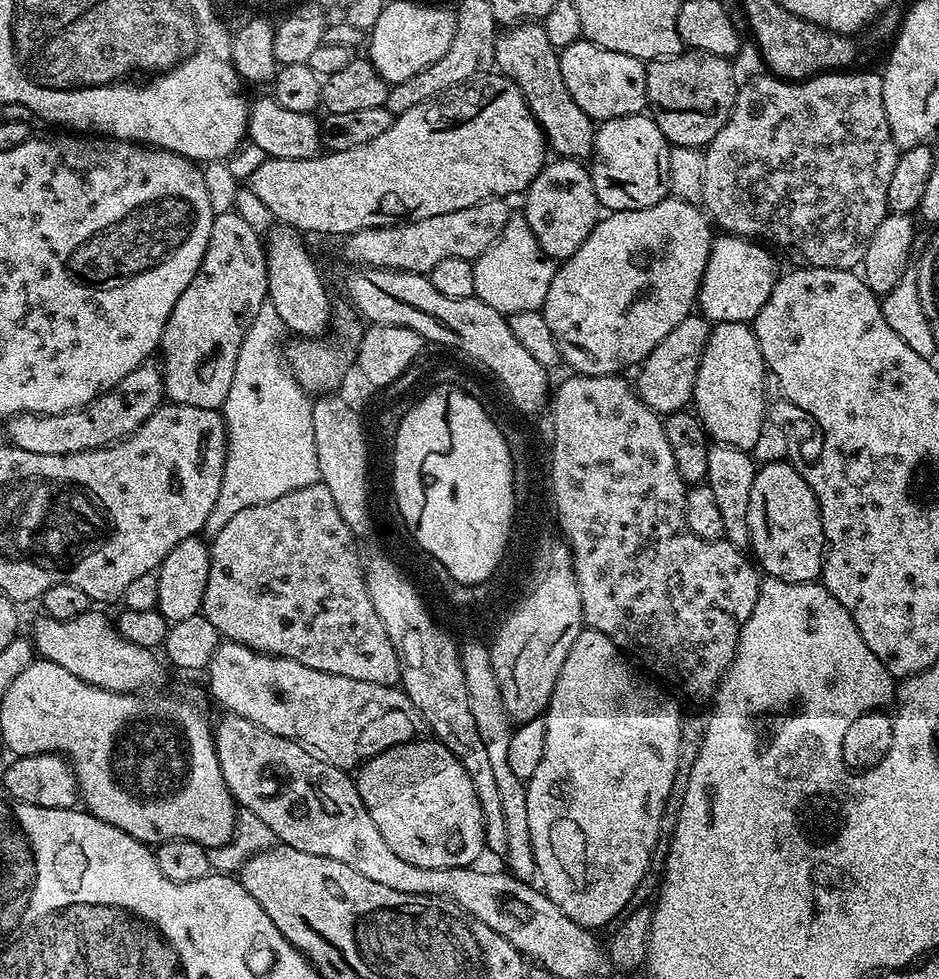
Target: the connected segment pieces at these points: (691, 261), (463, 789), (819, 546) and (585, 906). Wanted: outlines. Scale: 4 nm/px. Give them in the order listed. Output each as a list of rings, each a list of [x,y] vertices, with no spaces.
[[[679,198],[646,206],[646,210],[608,212],[601,218],[590,230],[590,238],[557,267],[550,290],[546,290],[542,311],[554,342],[558,342],[561,361],[582,376],[614,376],[643,365],[658,342],[682,318],[693,315],[697,307],[702,274],[714,239],[711,227],[703,207]]]
[[[417,738],[411,740],[408,744],[399,744],[382,754],[373,756],[371,760],[365,760],[359,769],[358,775],[355,777],[358,794],[370,814],[370,818],[374,818],[374,826],[378,826],[378,834],[382,834],[382,838],[386,838],[386,846],[390,846],[390,850],[394,850],[394,854],[398,854],[398,858],[403,858],[405,862],[410,862],[414,866],[422,866],[423,868],[466,868],[475,865],[480,852],[483,853],[485,851],[485,846],[484,819],[478,804],[478,794],[474,790],[474,782],[470,782],[470,774],[466,774],[462,762],[458,762],[456,755],[445,744],[440,743],[435,738],[424,739]]]
[[[780,460],[757,467],[754,486],[750,486],[750,514],[748,515],[750,538],[752,539],[750,552],[755,563],[771,579],[791,584],[807,584],[815,581],[821,575],[824,567],[826,551],[824,527],[814,490],[810,490],[810,486],[804,481],[804,475],[801,474],[799,467],[795,463],[793,465],[788,463]]]
[[[587,626],[580,631],[578,638],[574,638],[574,646],[570,646],[570,654],[566,654],[547,711],[542,716],[546,726],[546,750],[542,754],[542,762],[538,762],[538,770],[534,770],[532,777],[526,781],[530,842],[533,844],[536,875],[542,885],[542,891],[550,898],[550,902],[554,902],[554,906],[558,906],[558,910],[562,910],[562,914],[566,914],[566,918],[589,930],[600,930],[603,924],[611,925],[629,907],[630,898],[633,897],[638,882],[653,867],[652,855],[655,854],[656,843],[660,840],[664,807],[672,796],[672,787],[675,786],[676,775],[680,772],[680,708],[676,705],[677,697],[667,696],[659,683],[653,682],[647,675],[639,676],[628,663],[629,657],[614,641],[606,638],[606,634]]]

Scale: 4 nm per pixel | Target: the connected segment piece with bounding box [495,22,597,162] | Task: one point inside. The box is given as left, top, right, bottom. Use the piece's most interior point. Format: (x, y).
(524, 54)

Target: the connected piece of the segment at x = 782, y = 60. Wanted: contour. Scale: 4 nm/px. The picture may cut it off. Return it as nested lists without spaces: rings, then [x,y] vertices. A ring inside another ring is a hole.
[[[777,6],[776,10],[780,14],[776,16],[772,28],[756,28],[750,33],[751,39],[756,40],[757,46],[760,47],[761,58],[768,63],[767,71],[789,82],[799,82],[807,80],[810,76],[837,71],[836,58],[830,58],[830,40],[836,38],[836,32],[832,32],[826,42],[822,26],[802,18],[794,20],[794,14],[790,14],[786,6]]]

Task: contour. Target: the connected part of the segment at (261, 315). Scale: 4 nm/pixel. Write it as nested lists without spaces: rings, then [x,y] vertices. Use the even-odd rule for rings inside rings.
[[[264,303],[254,314],[254,322],[250,322],[250,330],[246,330],[246,338],[242,338],[242,350],[238,350],[238,363],[234,365],[234,382],[230,382],[230,394],[226,394],[226,402],[222,409],[224,429],[228,435],[228,453],[222,470],[222,486],[218,490],[218,502],[214,502],[214,510],[210,510],[210,518],[206,518],[204,532],[215,534],[234,518],[234,514],[246,510],[246,506],[254,506],[266,502],[273,495],[274,489],[268,485],[268,456],[272,456],[272,476],[280,483],[279,491],[286,493],[294,488],[305,488],[308,484],[319,481],[318,450],[314,446],[314,418],[312,417],[312,400],[304,387],[296,381],[292,369],[285,360],[286,329],[282,318],[278,318],[278,310]]]

